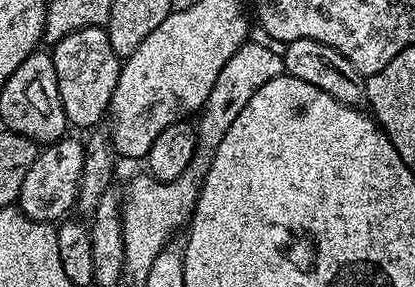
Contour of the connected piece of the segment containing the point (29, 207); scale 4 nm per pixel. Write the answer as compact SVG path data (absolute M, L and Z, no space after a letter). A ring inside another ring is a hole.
M65 135L51 145L45 145L34 159L34 167L26 174L18 208L35 221L59 222L73 212L78 183L82 177L83 144L75 141L72 135ZM69 212L69 213L68 213Z

